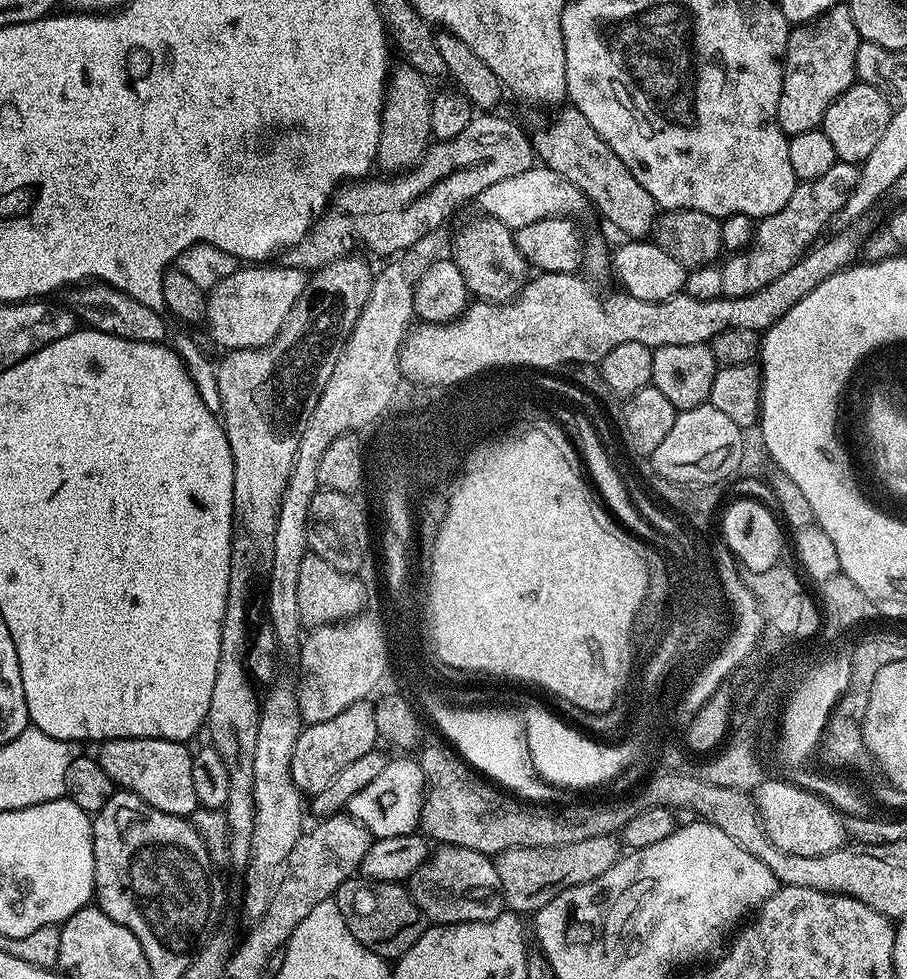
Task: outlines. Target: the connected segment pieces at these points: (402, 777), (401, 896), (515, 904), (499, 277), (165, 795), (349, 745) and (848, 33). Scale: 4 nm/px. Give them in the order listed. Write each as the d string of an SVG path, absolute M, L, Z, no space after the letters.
M389 759L388 764L382 770L382 774L378 774L378 778L374 778L374 782L370 782L366 787L354 794L354 798L350 798L350 802L346 806L347 815L358 821L362 825L367 825L377 837L386 836L406 836L417 831L416 823L421 823L422 813L426 808L426 777L421 770L419 763L415 759L412 760L395 760Z
M351 878L338 886L334 899L348 932L354 934L363 948L369 948L389 962L399 960L418 938L422 938L426 927L424 915L403 883Z
M591 836L589 840L557 848L511 848L495 853L494 863L505 905L516 914L536 914L565 888L585 884L606 874L606 870L610 870L618 859L614 841L609 836Z
M479 219L457 236L450 256L471 295L489 303L507 303L515 299L524 287L528 278L528 263L517 250L511 229L498 220Z
M128 736L125 740L106 740L99 745L102 770L110 774L113 785L133 792L150 806L171 816L191 817L198 808L192 773L193 753L178 740L155 740L145 736Z
M359 700L354 706L342 710L342 714L305 727L297 735L292 751L292 783L304 794L326 790L326 786L330 786L330 782L350 766L350 762L358 762L358 758L373 751L377 747L376 740L380 739L373 705L368 700Z
M844 2L789 31L783 58L784 85L776 107L776 125L785 136L817 131L830 105L857 83L856 55L861 42L852 9Z

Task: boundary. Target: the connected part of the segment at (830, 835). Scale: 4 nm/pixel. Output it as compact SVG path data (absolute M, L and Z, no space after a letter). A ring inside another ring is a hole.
M765 779L754 792L754 807L758 813L759 823L764 835L778 850L790 854L802 854L802 858L814 858L830 854L845 847L848 832L844 829L841 813L826 799L809 791L807 787L799 788L796 784L783 784L780 780Z

